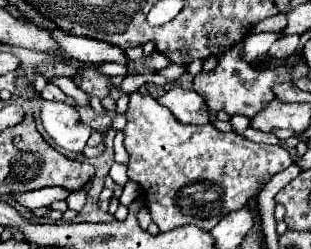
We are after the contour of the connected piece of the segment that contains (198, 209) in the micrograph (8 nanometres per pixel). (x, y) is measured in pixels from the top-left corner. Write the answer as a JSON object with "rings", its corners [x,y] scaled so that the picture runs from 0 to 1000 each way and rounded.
{"rings":[[[450,357],[418,373],[405,478],[399,590],[418,622],[412,711],[457,743],[469,831],[514,928],[598,896],[682,928],[707,871],[772,839],[830,767],[836,727],[855,735],[875,703],[945,655],[932,614],[900,582],[810,574],[765,534],[714,534],[678,494],[585,498],[489,382],[457,382]]]}

